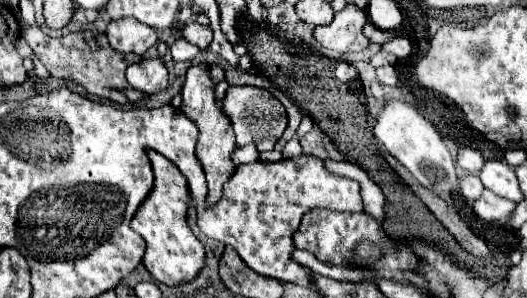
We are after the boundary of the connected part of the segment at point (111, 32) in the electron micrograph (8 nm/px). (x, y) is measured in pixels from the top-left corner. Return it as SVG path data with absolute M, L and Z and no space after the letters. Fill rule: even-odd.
M128 16L112 20L106 28L106 36L110 40L110 46L124 54L132 52L142 56L148 48L156 44L156 30Z

